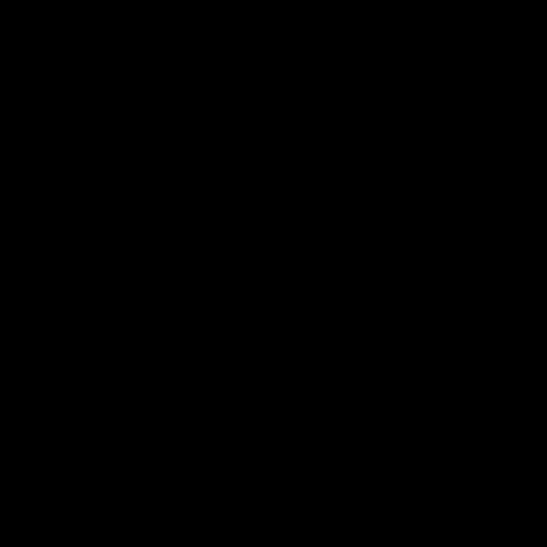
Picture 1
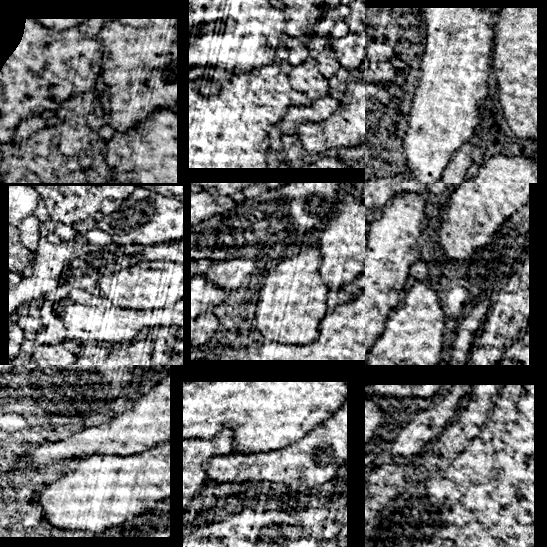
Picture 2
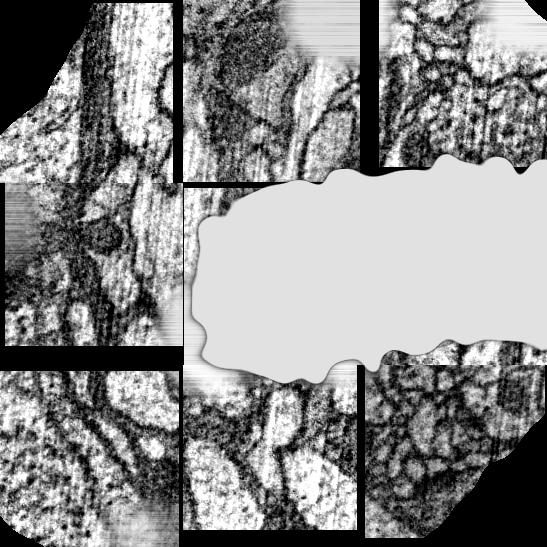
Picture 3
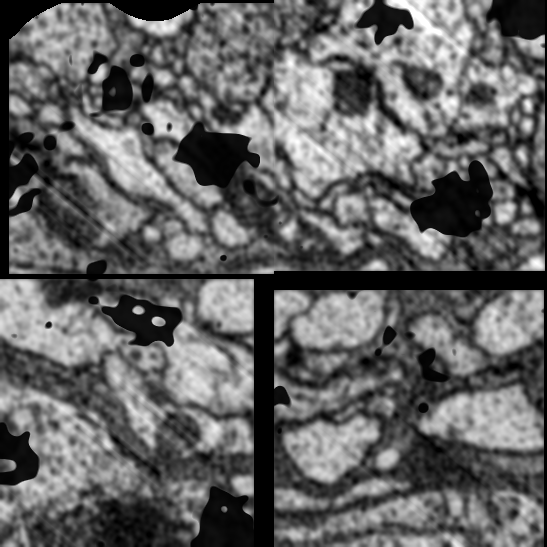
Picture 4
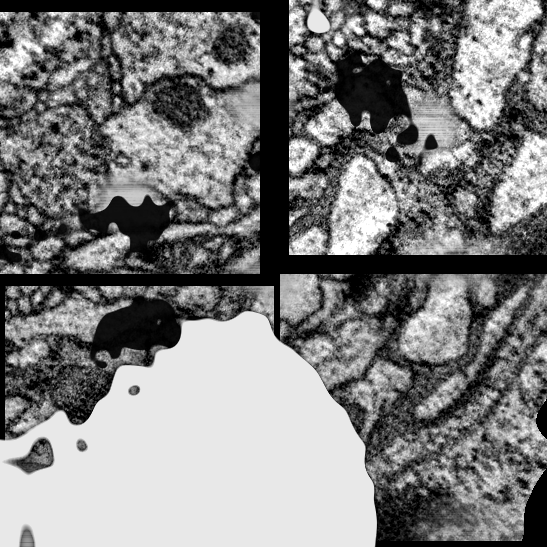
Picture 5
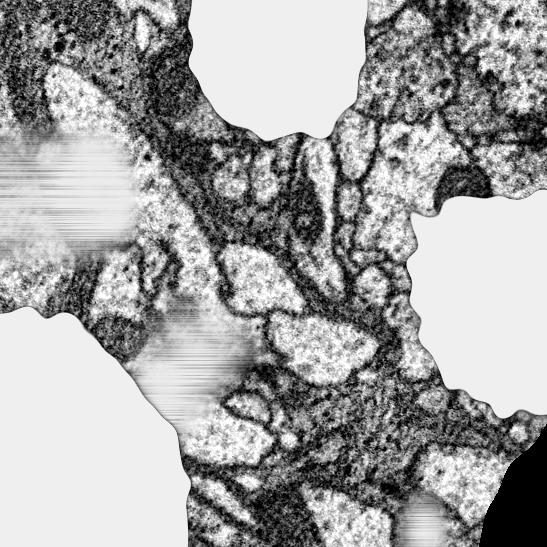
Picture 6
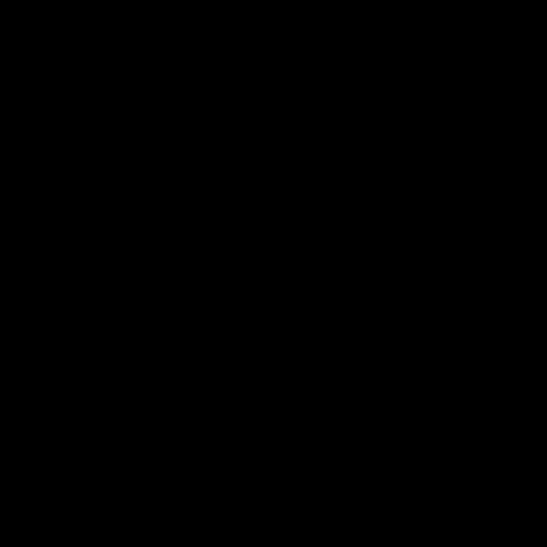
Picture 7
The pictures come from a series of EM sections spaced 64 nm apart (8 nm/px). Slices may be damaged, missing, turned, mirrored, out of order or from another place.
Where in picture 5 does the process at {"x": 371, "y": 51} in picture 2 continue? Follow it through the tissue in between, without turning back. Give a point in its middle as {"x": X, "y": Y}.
{"x": 400, "y": 39}

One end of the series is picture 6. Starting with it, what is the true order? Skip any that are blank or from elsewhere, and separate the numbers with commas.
6, 5, 4, 3, 2

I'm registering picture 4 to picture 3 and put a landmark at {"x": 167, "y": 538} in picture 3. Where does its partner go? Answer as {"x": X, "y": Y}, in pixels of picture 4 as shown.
{"x": 474, "y": 478}

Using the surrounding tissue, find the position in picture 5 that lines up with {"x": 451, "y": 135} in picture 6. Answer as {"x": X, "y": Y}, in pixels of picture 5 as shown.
{"x": 116, "y": 111}

